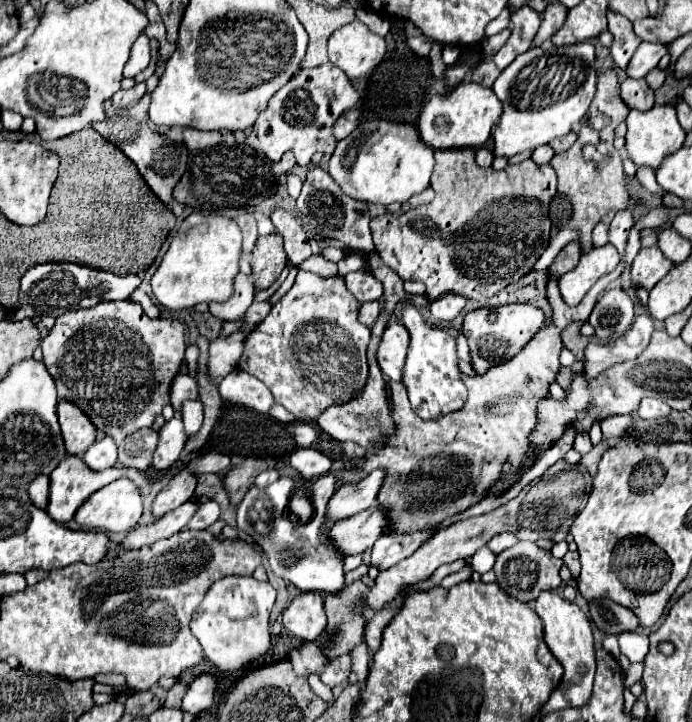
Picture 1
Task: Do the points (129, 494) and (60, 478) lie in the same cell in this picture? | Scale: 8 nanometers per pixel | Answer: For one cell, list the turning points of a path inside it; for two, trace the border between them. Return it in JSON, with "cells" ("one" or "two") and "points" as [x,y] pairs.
{"cells":"two","points":[[74,519],[77,509],[80,509],[81,505],[84,505],[85,501],[88,501],[89,497],[93,496],[93,493],[123,477]]}

